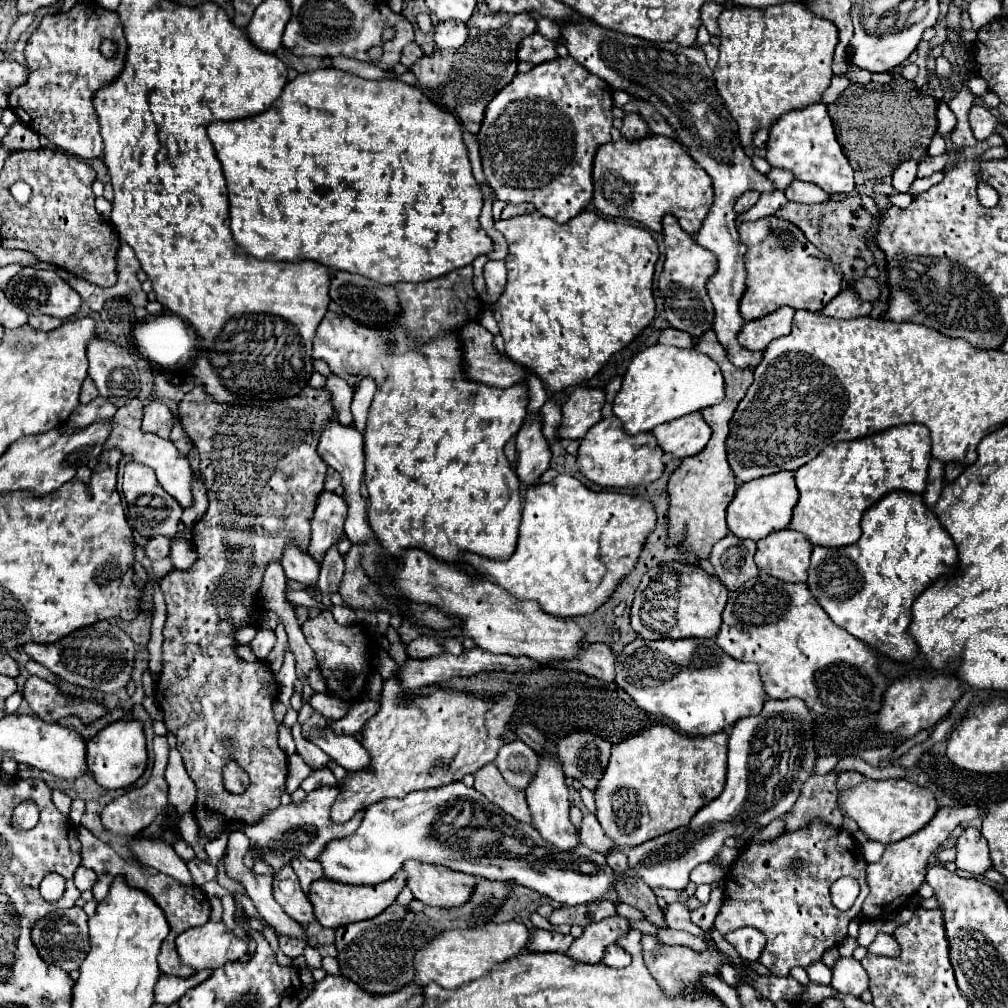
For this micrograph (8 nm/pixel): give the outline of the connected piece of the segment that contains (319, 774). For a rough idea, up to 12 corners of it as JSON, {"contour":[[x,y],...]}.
{"contour":[[324,766],[302,782],[304,792],[334,786],[334,774]]}

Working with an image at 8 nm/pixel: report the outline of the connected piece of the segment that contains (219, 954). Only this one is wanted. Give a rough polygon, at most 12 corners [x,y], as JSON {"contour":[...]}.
{"contour":[[220,920],[176,938],[180,960],[196,970],[246,956],[246,942]]}

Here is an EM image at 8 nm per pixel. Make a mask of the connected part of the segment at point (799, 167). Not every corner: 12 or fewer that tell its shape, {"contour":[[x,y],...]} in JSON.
{"contour":[[824,104],[770,128],[766,160],[828,194],[854,170]]}

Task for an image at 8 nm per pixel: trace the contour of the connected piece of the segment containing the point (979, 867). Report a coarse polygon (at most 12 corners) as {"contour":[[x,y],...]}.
{"contour":[[966,828],[956,842],[956,868],[984,876],[992,868],[980,830]]}

